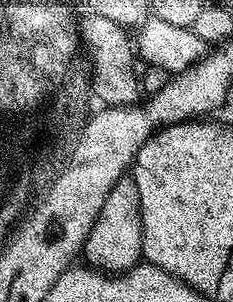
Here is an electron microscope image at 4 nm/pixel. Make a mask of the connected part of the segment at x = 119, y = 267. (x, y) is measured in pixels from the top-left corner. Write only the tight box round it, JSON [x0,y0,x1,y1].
[82,175,142,275]

